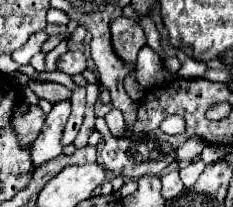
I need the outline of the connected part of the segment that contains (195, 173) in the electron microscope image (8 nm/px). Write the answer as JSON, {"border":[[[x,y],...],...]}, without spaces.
{"border":[[[196,160],[196,162],[190,162],[186,168],[180,168],[180,178],[182,178],[182,182],[184,182],[186,186],[192,186],[192,184],[198,180],[198,176],[202,174],[204,166],[206,166],[204,162]]]}

